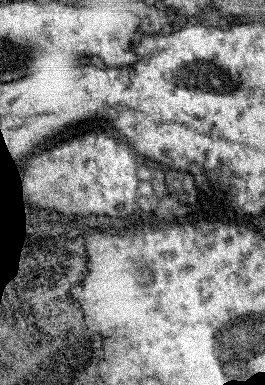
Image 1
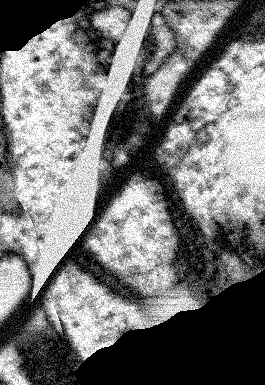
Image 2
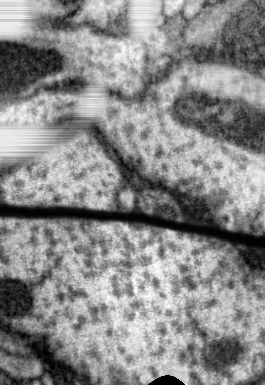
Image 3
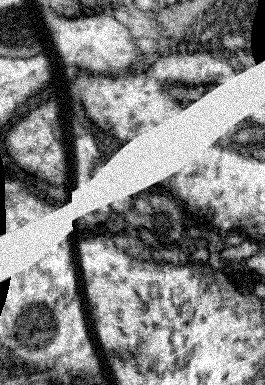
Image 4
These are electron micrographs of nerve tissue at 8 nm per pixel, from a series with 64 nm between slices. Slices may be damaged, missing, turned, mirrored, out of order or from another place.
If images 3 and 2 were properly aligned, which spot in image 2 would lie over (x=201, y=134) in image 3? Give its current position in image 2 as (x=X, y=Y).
(x=16, y=146)

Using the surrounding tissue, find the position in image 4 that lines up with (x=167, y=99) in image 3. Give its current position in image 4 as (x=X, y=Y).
(x=144, y=75)

